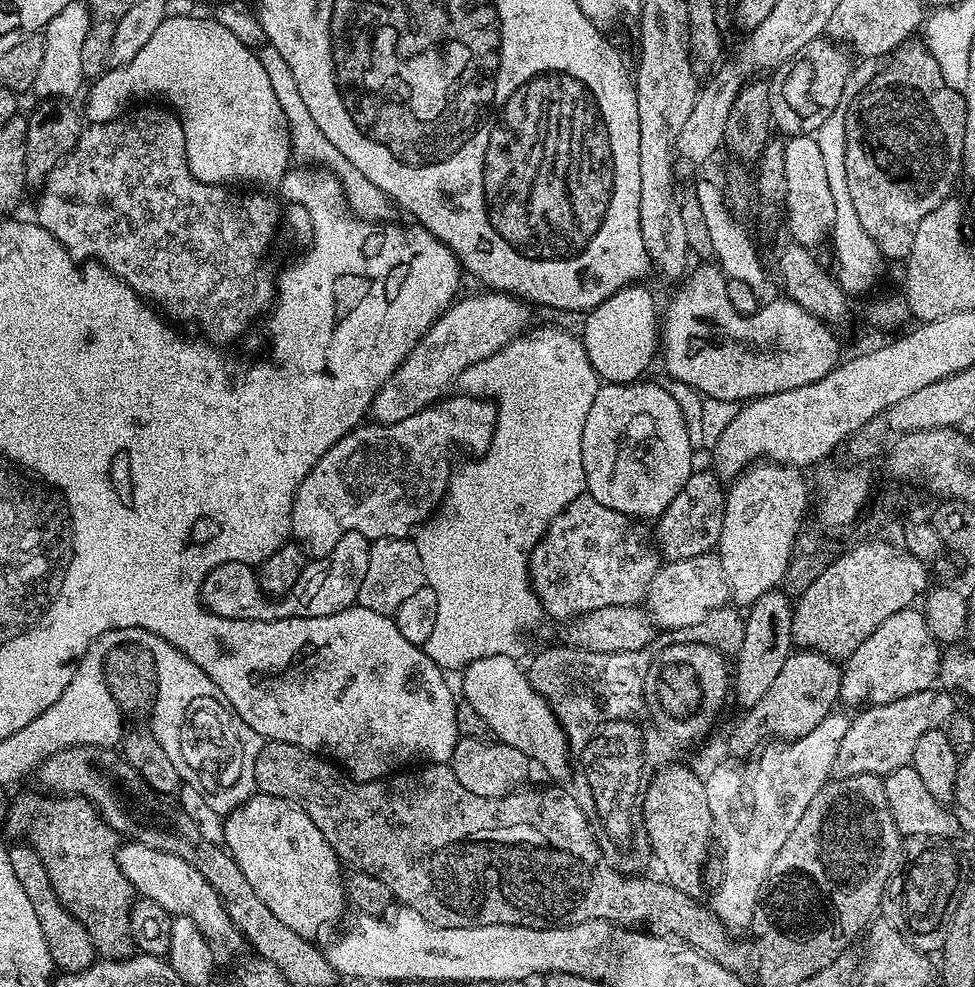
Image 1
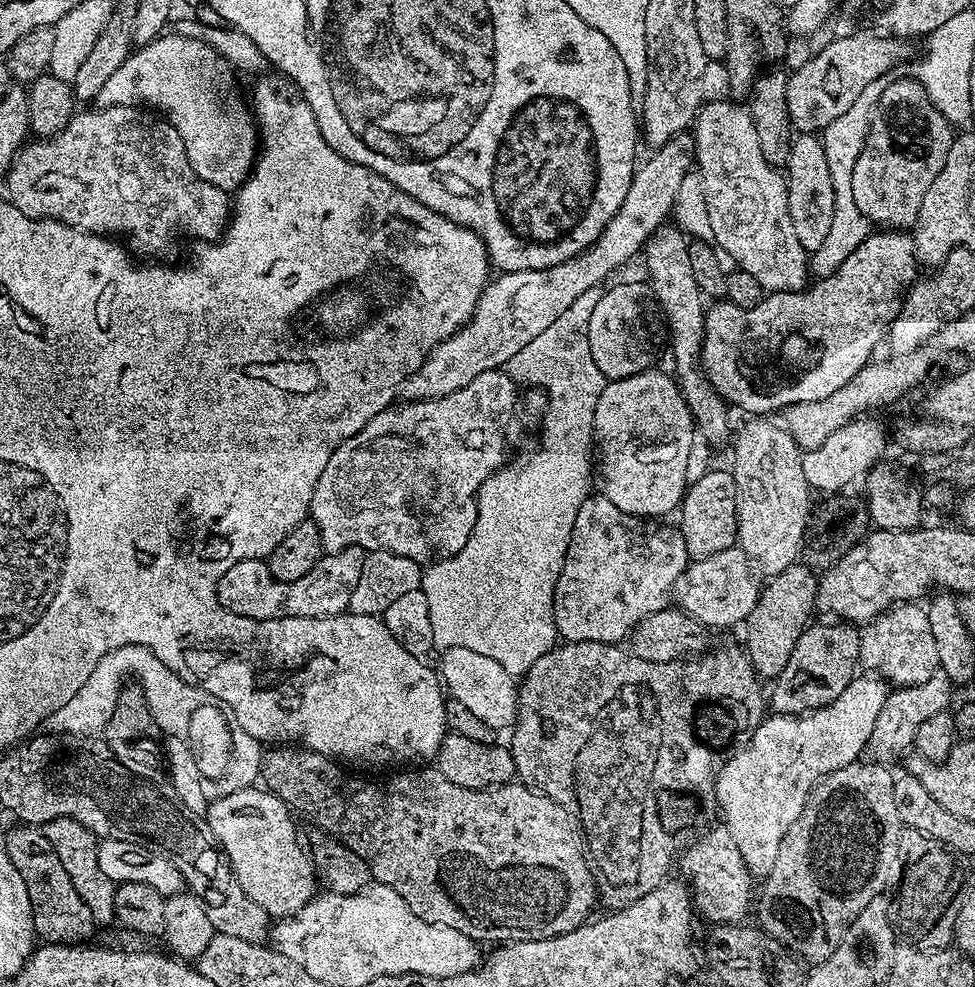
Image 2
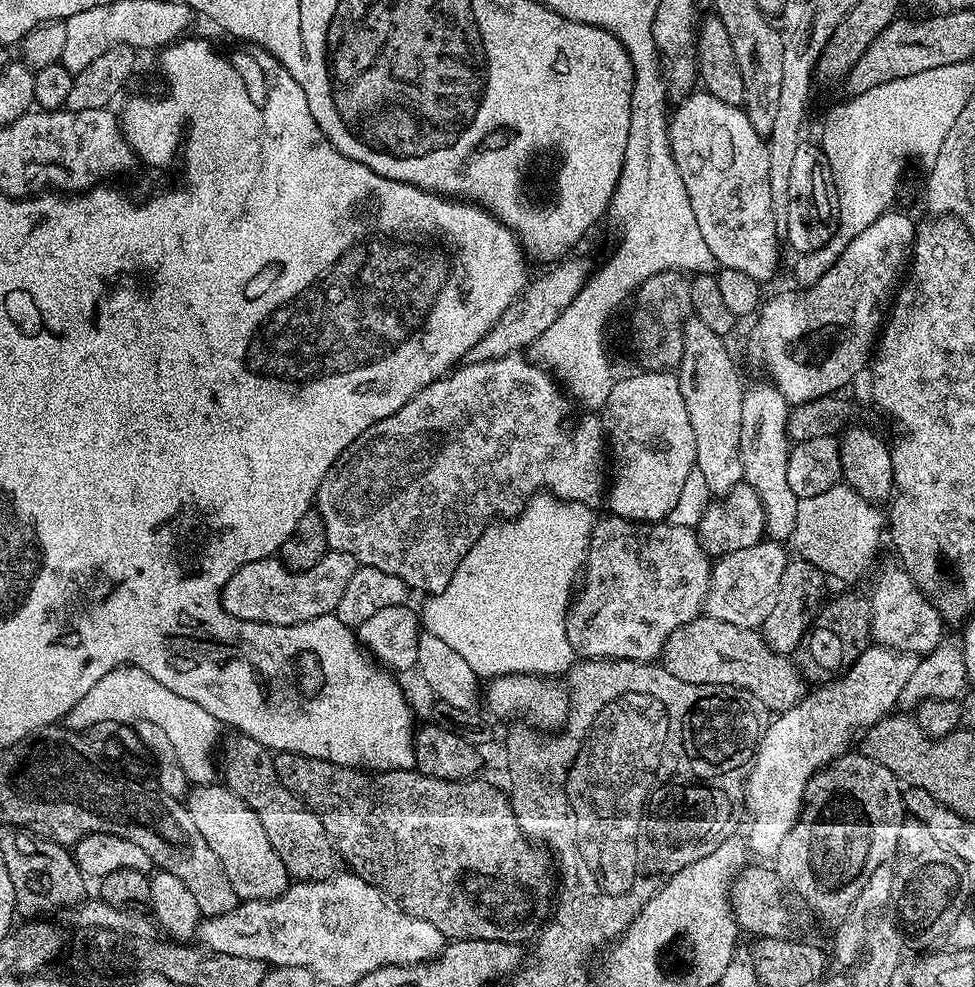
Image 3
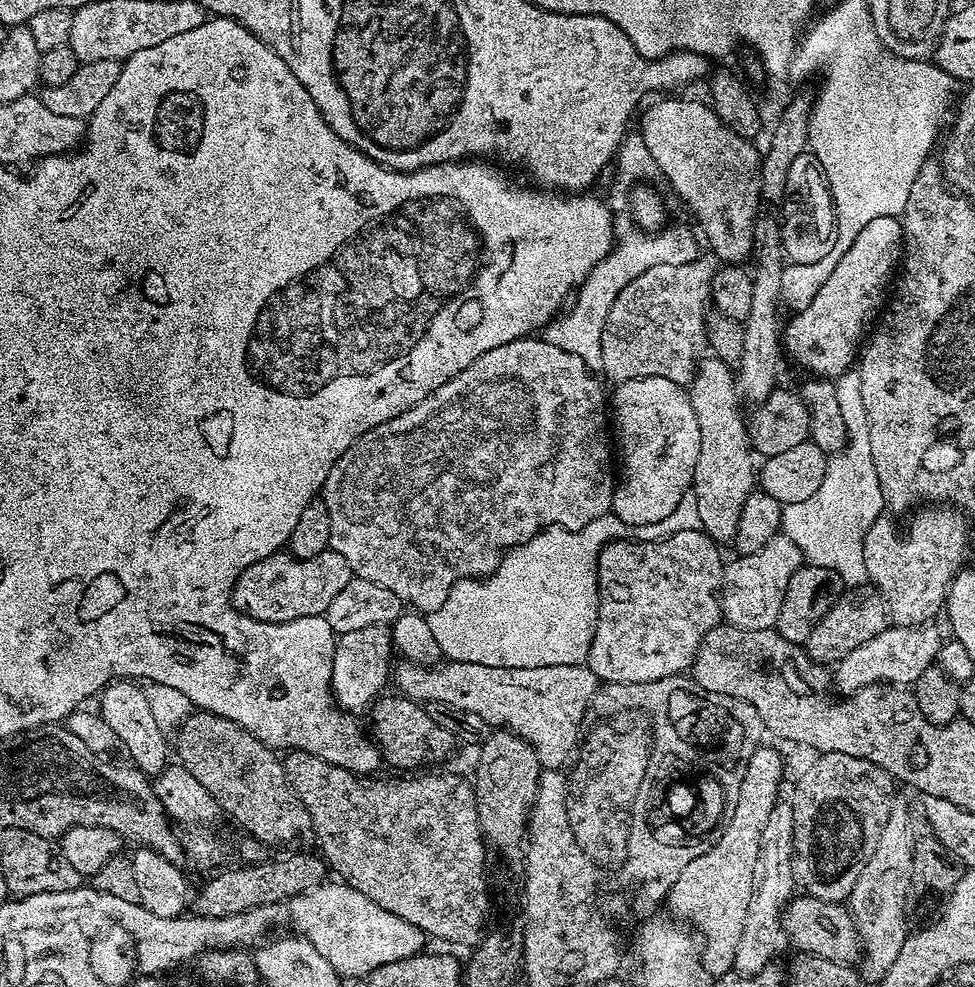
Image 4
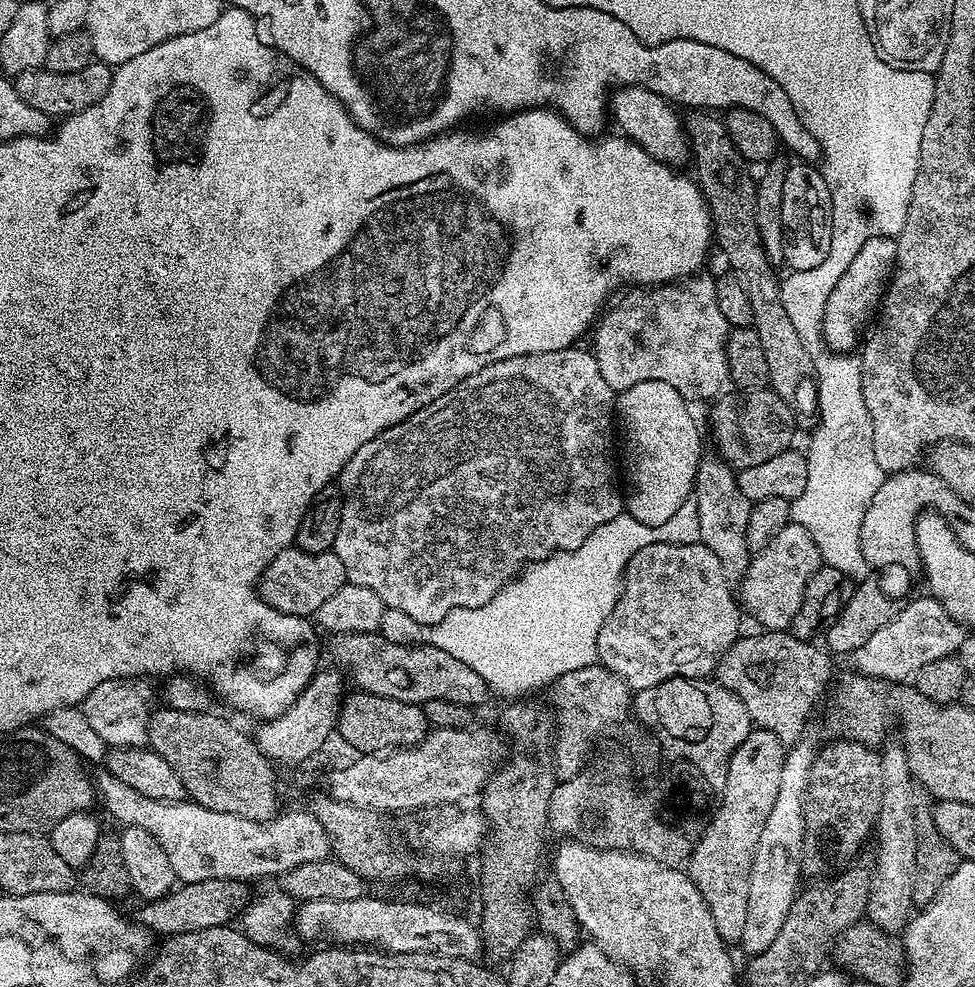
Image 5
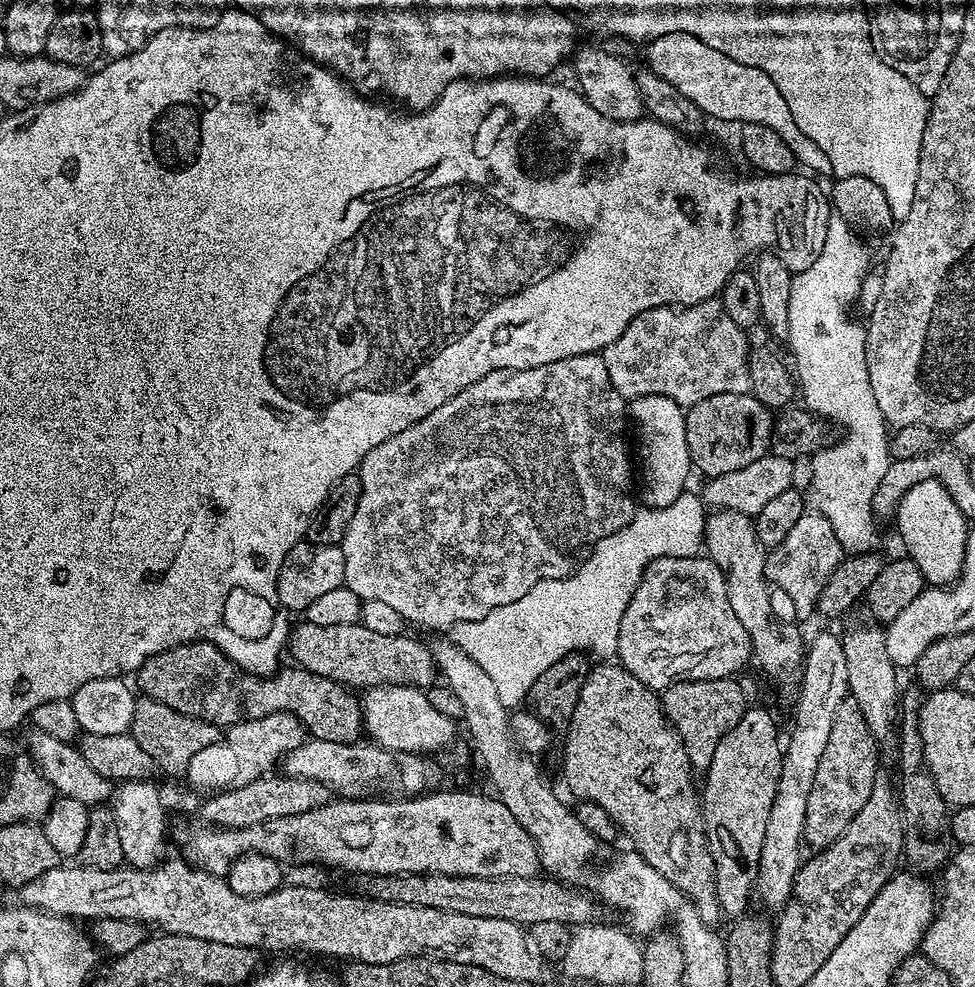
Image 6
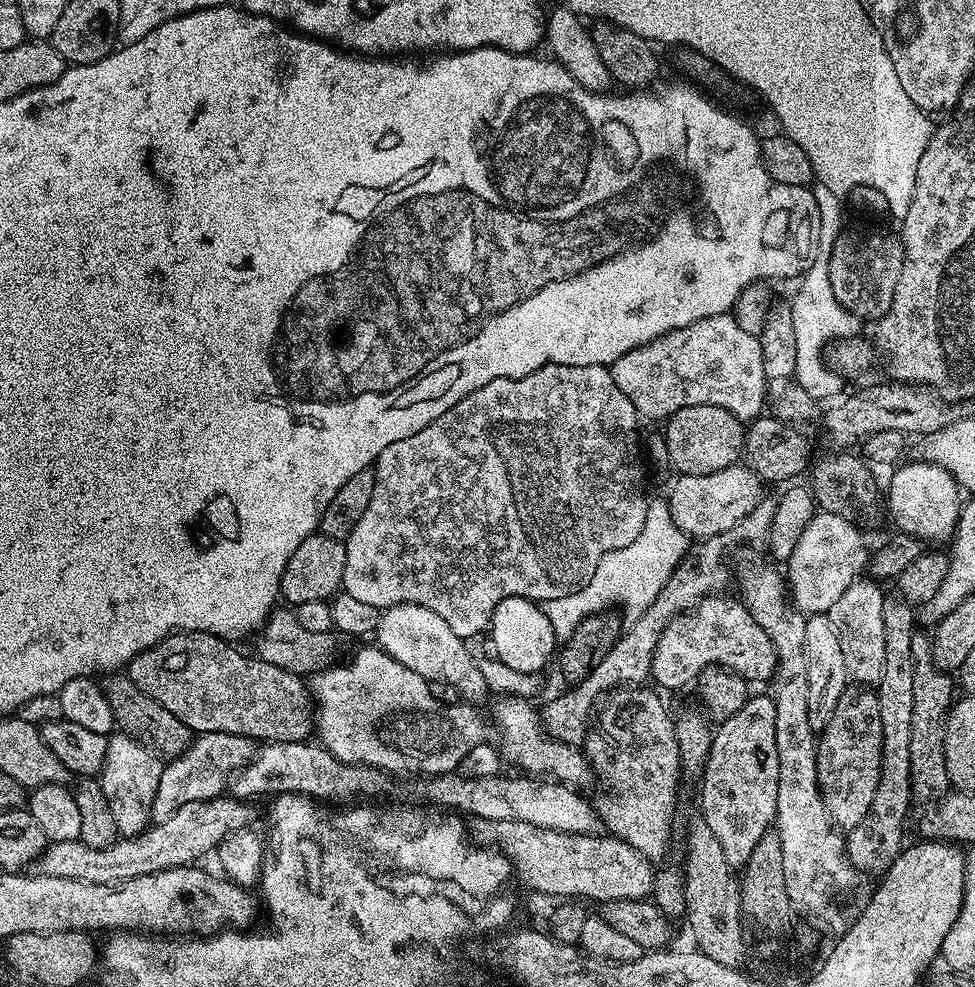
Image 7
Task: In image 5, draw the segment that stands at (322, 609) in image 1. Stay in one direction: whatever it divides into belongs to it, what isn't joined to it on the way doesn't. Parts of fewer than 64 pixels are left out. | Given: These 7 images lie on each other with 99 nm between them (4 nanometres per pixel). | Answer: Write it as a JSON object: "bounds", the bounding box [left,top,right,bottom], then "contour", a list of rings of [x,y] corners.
{"bounds":[258,546,346,618],"contour":[[[293,546],[282,550],[268,563],[266,570],[260,575],[258,591],[261,600],[274,606],[274,610],[291,616],[312,618],[315,617],[318,606],[327,602],[344,583],[346,570],[342,566],[342,558],[338,558],[335,552],[310,554]]]}

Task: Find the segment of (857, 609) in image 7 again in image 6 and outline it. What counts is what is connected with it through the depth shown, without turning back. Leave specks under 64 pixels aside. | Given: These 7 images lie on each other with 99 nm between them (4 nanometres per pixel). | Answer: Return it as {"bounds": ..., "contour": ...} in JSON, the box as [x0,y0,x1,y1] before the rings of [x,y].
{"bounds":[842,622,902,742],"contour":[[[867,622],[843,633],[842,639],[846,650],[846,678],[851,699],[858,702],[862,718],[870,726],[877,742],[893,739],[894,725],[898,720],[898,701],[902,696],[902,687],[896,681],[898,669],[893,664],[886,650],[885,629],[879,623]]]}

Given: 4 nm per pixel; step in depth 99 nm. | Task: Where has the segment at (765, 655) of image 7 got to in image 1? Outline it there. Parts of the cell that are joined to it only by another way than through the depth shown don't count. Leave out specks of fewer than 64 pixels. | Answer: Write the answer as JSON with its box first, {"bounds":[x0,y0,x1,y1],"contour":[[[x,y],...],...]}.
{"bounds":[528,494,662,622],"contour":[[[587,494],[570,502],[565,512],[555,516],[552,524],[544,531],[544,537],[536,544],[536,549],[532,551],[532,561],[528,563],[532,590],[540,599],[543,615],[567,622],[608,606],[639,605],[647,597],[650,584],[662,567],[659,551],[653,541],[652,544],[648,541],[648,532],[640,524],[643,523],[634,523],[633,517],[624,516],[618,510],[610,510],[610,506],[602,506],[602,502]]]}

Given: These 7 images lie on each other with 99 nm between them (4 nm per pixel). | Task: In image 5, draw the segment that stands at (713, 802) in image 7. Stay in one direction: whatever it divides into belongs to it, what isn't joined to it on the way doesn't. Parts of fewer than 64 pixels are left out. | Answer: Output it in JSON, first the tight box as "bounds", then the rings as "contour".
{"bounds":[686,728,786,942],"contour":[[[756,728],[731,751],[724,794],[719,797],[708,827],[691,851],[686,871],[692,877],[694,886],[698,886],[714,918],[714,926],[718,926],[718,934],[722,934],[726,942],[739,942],[746,922],[750,870],[754,866],[758,838],[762,838],[762,826],[766,826],[766,817],[774,807],[774,798],[778,795],[786,745],[778,738],[778,734],[765,728]]]}

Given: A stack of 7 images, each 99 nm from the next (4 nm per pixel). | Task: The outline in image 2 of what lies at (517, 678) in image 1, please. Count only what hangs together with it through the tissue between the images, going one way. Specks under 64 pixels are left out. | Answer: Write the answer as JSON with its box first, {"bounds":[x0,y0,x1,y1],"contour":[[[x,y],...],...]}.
{"bounds":[438,647,519,732],"contour":[[[465,647],[443,649],[441,656],[444,657],[440,660],[438,676],[451,699],[464,703],[473,715],[497,732],[509,729],[515,723],[519,704],[518,684],[504,667],[498,665],[494,658]]]}

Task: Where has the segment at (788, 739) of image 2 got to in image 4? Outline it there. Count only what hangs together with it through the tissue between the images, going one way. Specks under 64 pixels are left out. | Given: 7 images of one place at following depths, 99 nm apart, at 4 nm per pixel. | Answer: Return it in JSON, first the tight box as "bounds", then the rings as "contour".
{"bounds":[835,626,942,694],"contour":[[[917,626],[914,628],[885,627],[870,642],[862,642],[858,650],[850,650],[846,658],[835,665],[837,693],[851,694],[871,684],[889,686],[912,686],[927,668],[937,663],[940,655],[942,635],[936,626]]]}

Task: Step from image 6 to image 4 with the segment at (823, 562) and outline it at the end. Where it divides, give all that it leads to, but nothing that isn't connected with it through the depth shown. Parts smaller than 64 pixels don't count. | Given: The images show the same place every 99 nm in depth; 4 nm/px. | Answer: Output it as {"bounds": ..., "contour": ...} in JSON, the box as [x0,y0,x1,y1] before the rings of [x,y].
{"bounds":[720,534,805,630],"contour":[[[778,534],[762,546],[762,550],[754,550],[754,554],[737,555],[736,560],[729,559],[724,566],[724,582],[720,607],[727,623],[742,630],[766,630],[776,627],[776,619],[782,610],[782,598],[786,598],[786,586],[790,586],[790,578],[805,563],[804,555],[786,538]]]}

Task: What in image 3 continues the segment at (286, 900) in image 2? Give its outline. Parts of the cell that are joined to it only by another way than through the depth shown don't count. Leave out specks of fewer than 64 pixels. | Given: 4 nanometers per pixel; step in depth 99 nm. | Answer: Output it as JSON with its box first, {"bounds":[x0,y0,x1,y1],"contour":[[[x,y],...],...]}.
{"bounds":[186,783,290,901],"contour":[[[223,783],[195,785],[187,793],[186,807],[198,826],[198,834],[210,842],[210,850],[218,854],[222,870],[241,901],[272,900],[288,889],[290,877],[282,858],[274,850],[258,814],[242,798],[238,798]]]}

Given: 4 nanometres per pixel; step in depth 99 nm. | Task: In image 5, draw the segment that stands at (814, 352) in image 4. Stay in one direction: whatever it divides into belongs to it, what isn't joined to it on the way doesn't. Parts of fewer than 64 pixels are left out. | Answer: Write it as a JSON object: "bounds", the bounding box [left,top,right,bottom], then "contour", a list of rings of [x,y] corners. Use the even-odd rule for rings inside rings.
{"bounds":[822,236,896,354],"contour":[[[872,236],[858,250],[858,254],[854,255],[853,262],[842,274],[842,278],[838,278],[838,286],[834,286],[834,291],[826,302],[822,339],[831,351],[848,354],[855,349],[852,347],[856,343],[856,347],[861,343],[862,337],[865,335],[866,329],[881,303],[886,285],[895,267],[896,242],[890,236]],[[868,319],[870,319],[869,324]],[[864,327],[866,327],[865,332]]]}

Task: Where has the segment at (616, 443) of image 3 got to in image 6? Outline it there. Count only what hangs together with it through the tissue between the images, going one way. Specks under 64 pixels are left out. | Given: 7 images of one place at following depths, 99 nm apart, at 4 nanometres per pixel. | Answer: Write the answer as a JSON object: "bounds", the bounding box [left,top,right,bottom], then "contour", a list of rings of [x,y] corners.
{"bounds":[630,394,693,508],"contour":[[[646,394],[644,397],[638,397],[633,399],[630,404],[630,420],[636,423],[636,432],[640,435],[640,464],[638,460],[638,472],[644,475],[644,500],[643,503],[649,508],[665,508],[670,506],[676,499],[683,494],[684,491],[689,487],[688,484],[688,471],[693,471],[693,464],[690,458],[690,450],[687,449],[686,442],[686,416],[685,409],[680,406],[680,404],[672,398],[663,397],[662,394]]]}

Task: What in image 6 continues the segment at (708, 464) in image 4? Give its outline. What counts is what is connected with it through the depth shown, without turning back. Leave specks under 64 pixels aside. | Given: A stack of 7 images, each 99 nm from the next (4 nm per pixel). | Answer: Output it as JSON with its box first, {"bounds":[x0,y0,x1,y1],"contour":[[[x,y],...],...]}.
{"bounds":[703,511,806,697],"contour":[[[713,511],[704,521],[703,547],[708,559],[718,566],[718,570],[722,570],[726,578],[726,594],[730,598],[730,607],[738,617],[738,622],[742,622],[746,634],[750,634],[755,663],[760,663],[782,695],[795,697],[804,680],[806,648],[796,640],[784,640],[775,618],[772,617],[772,600],[768,597],[770,584],[764,575],[766,549],[758,542],[755,519],[737,512]]]}

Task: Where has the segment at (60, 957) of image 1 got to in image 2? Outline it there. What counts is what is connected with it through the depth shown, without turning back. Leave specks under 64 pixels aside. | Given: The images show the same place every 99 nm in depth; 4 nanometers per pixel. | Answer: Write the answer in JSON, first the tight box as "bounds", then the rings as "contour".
{"bounds":[3,826,98,945],"contour":[[[15,826],[8,833],[3,833],[6,842],[6,854],[10,854],[10,862],[14,862],[14,870],[22,874],[22,882],[26,882],[26,894],[30,894],[30,910],[34,918],[34,930],[44,944],[83,945],[98,931],[94,914],[86,902],[82,902],[70,876],[58,862],[58,854],[54,854],[54,846],[36,826]]]}

